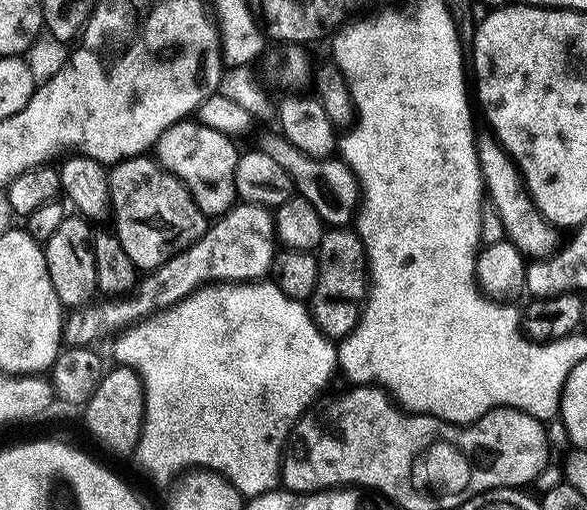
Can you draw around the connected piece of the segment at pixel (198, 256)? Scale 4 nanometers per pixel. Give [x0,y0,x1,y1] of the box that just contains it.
[122,204,277,327]

